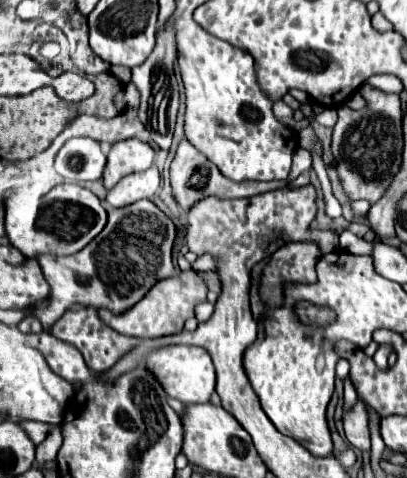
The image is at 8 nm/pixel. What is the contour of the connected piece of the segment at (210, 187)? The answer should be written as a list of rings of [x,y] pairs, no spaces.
[[[183,138],[179,142],[175,160],[171,162],[171,186],[173,186],[173,194],[179,202],[179,206],[183,210],[187,210],[187,208],[191,208],[191,204],[195,204],[195,200],[201,200],[203,196],[249,198],[249,196],[255,196],[255,194],[263,194],[267,190],[275,190],[279,184],[275,184],[275,182],[231,182],[187,138]]]

